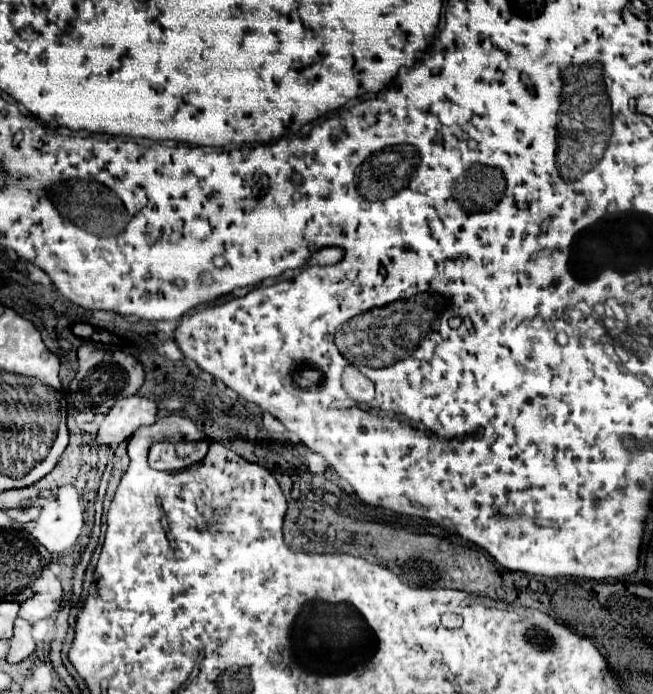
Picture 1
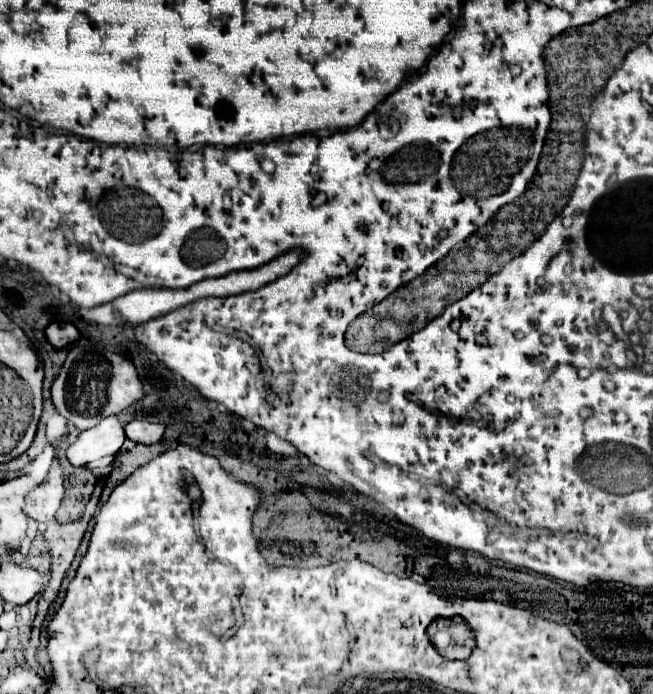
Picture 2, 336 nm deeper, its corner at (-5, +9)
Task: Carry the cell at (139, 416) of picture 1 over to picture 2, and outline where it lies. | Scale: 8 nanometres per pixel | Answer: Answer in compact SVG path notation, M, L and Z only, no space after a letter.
M118 416L102 418L98 426L82 432L68 448L68 460L72 466L86 466L100 460L106 454L116 454L126 440L124 426Z

